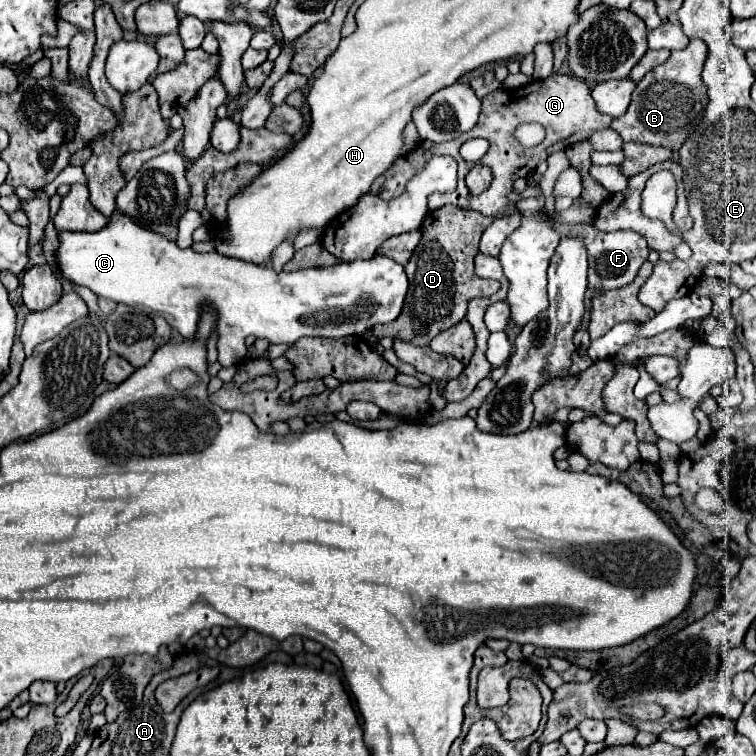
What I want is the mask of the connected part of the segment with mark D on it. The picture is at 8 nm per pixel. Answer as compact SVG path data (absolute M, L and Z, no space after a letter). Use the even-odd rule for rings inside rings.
M452 205L430 211L422 223L422 241L404 267L410 281L404 309L392 323L375 325L373 335L378 339L386 335L392 339L398 337L402 341L428 347L440 331L452 327L452 303L468 303L474 297L494 295L500 289L500 283L492 279L482 279L474 273L474 257L478 253L480 235L492 221L492 217L484 217L480 213ZM436 237L444 243L436 243Z

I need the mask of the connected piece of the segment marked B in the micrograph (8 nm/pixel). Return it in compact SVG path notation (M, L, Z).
M690 39L686 49L672 51L664 65L654 67L642 81L636 83L628 111L612 121L612 129L618 131L624 141L660 145L678 151L704 117L708 95L700 73L706 57L708 51L702 39Z

